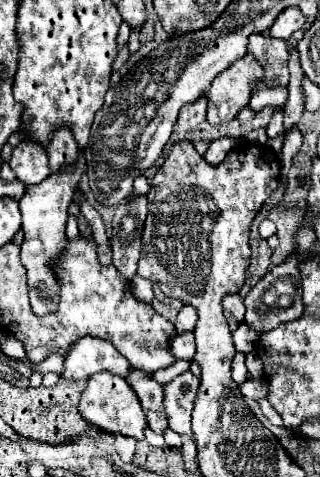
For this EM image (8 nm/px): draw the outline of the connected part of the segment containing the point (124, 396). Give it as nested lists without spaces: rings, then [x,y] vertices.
[[[99,372],[89,378],[87,390],[83,392],[81,402],[79,402],[79,414],[83,416],[83,420],[87,420],[91,426],[99,428],[101,432],[123,434],[123,436],[131,436],[135,440],[145,438],[143,432],[147,428],[147,420],[145,420],[145,412],[139,404],[139,398],[135,396],[133,388],[125,382],[125,378],[121,378],[117,374]]]

